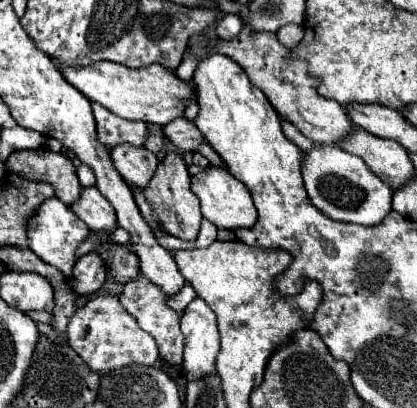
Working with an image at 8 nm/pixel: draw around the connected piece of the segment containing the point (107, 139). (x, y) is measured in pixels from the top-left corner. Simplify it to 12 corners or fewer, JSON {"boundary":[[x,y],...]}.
{"boundary":[[93,104],[99,142],[143,146],[145,122],[131,122]]}

